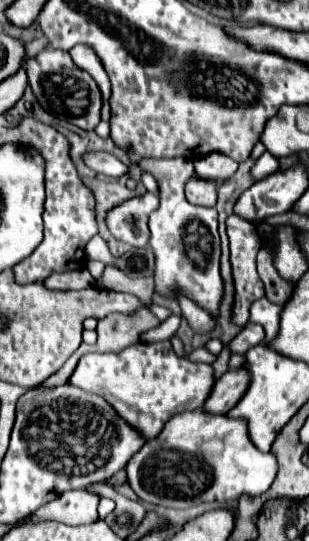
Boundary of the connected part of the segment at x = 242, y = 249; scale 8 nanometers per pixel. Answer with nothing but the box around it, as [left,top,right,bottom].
[226,216,264,326]

